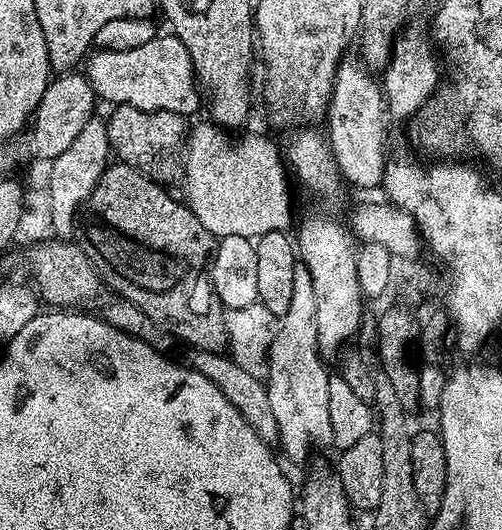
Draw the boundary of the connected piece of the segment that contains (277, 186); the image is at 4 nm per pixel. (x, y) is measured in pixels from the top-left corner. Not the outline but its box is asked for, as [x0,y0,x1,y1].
[184,121,289,240]

